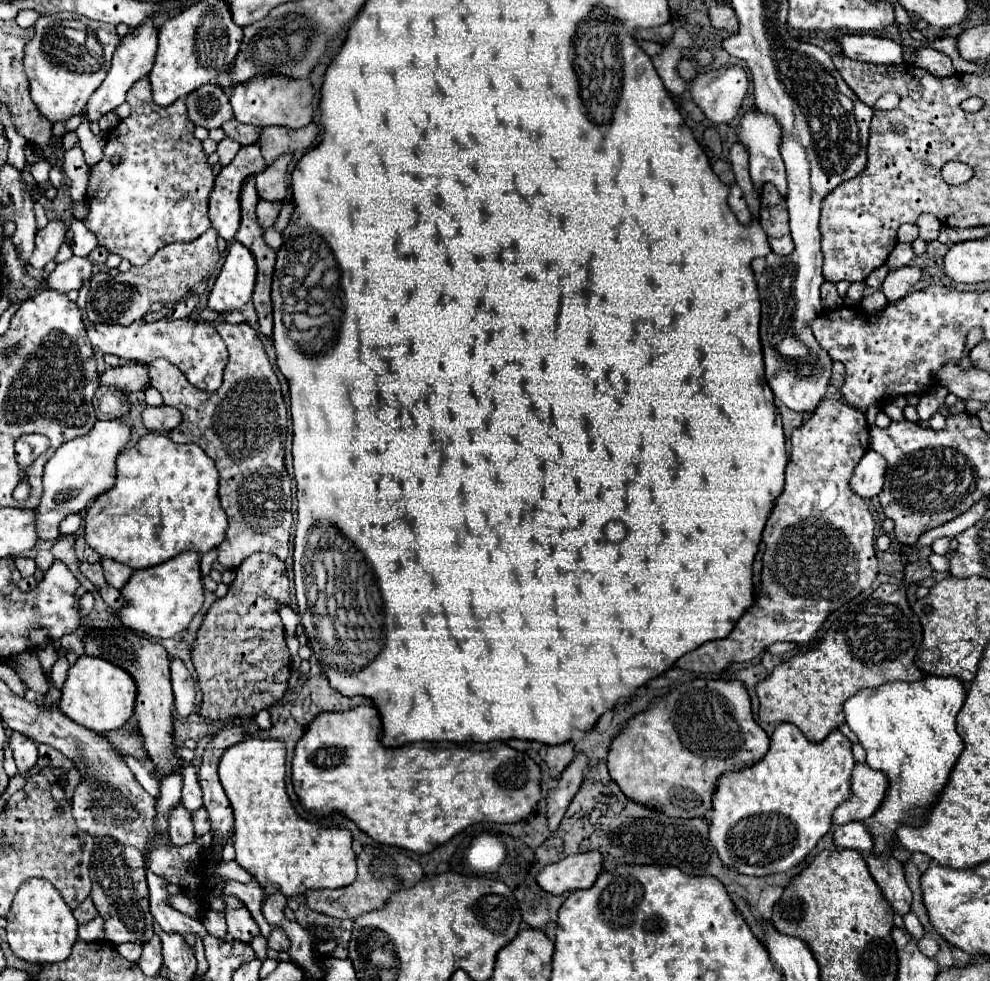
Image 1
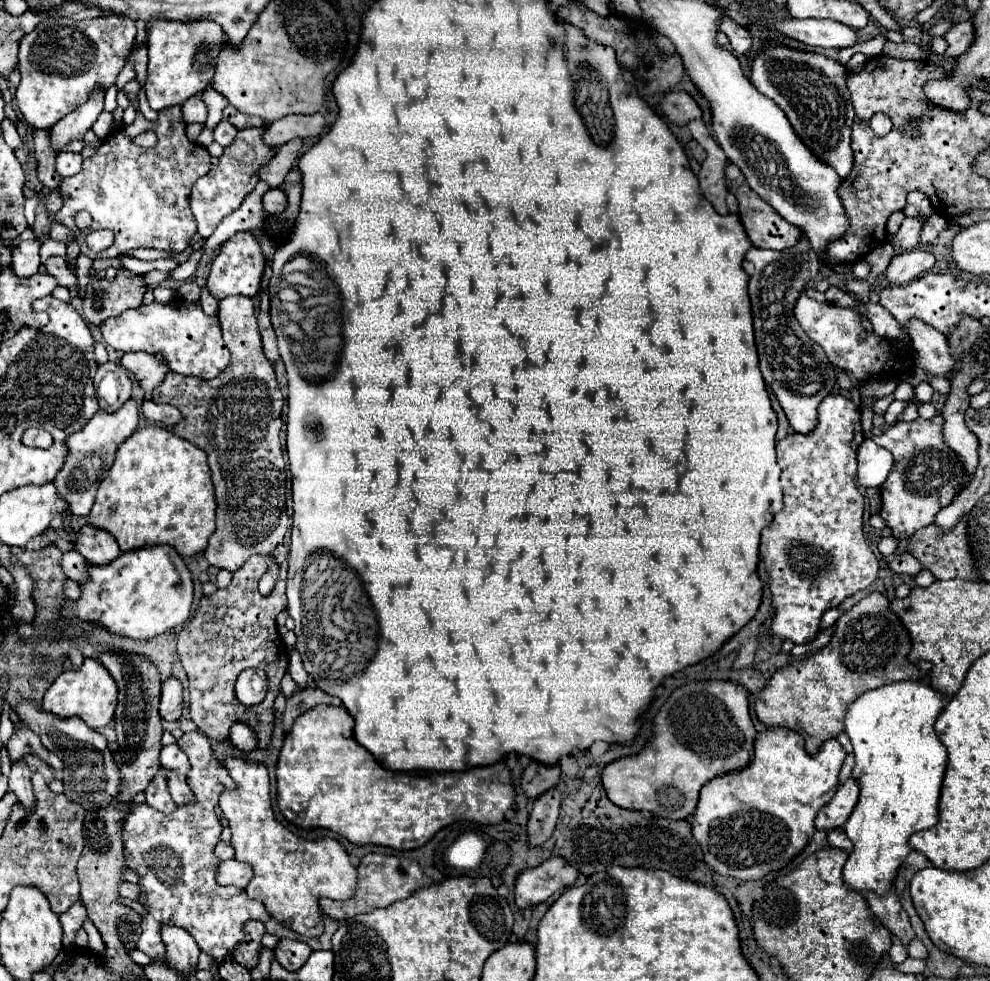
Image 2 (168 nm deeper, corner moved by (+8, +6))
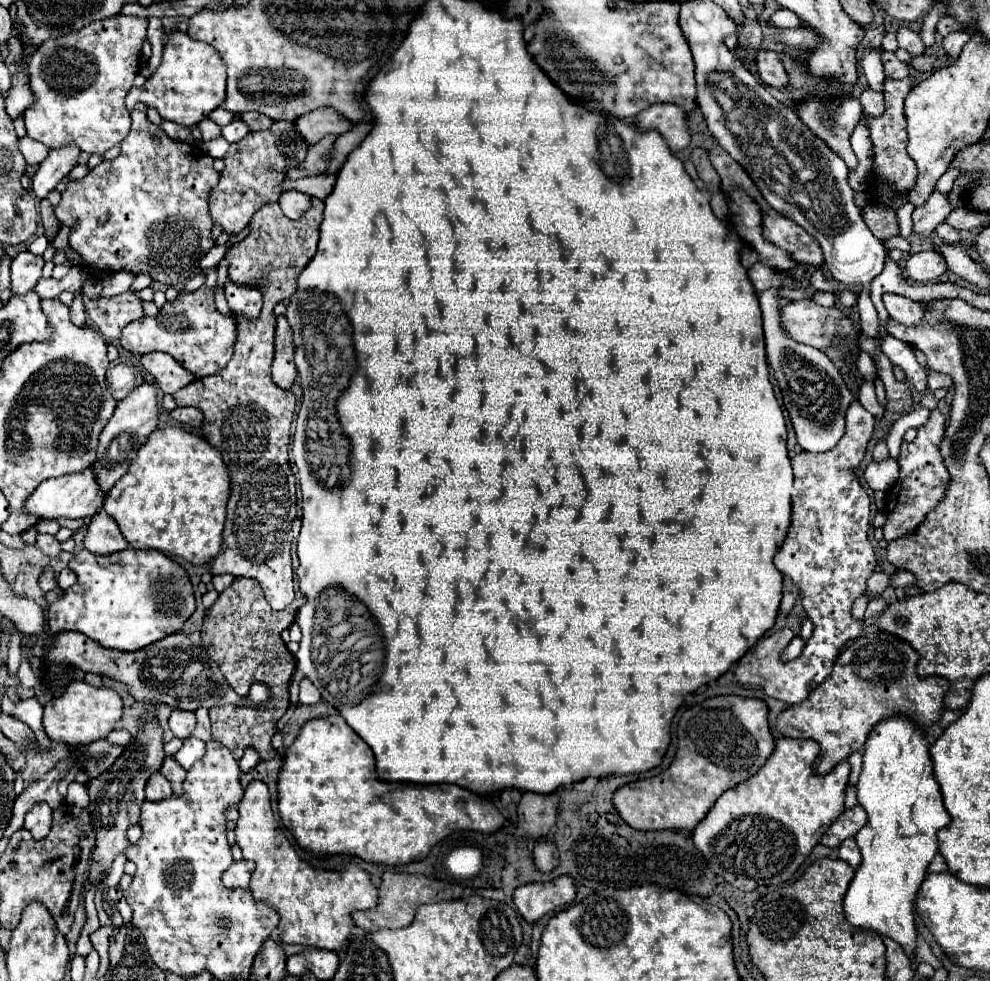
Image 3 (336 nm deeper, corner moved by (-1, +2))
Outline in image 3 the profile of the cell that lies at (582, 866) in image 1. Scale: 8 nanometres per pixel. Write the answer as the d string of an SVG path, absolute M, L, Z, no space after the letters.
M559 875L553 881L545 883L527 883L515 889L513 901L521 917L529 923L535 923L545 913L567 905L575 899L577 889L571 875Z

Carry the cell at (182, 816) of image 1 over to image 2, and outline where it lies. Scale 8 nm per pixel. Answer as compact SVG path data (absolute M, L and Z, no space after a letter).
M158 773L150 785L144 789L144 795L146 795L146 803L162 813L172 813L176 809L176 803L172 801L170 793L168 793L168 783L166 783L166 777L162 773Z

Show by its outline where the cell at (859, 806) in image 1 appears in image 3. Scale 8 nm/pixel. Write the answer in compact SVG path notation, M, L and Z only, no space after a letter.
M855 805L851 809L845 809L833 823L831 827L825 831L821 843L827 847L837 847L843 839L853 837L857 833L857 829L861 829L861 825L865 825L867 821L867 813L861 805Z

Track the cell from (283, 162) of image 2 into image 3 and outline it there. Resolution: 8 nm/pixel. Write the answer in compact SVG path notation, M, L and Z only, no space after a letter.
M323 137L319 143L311 145L305 161L299 167L293 167L287 171L287 179L301 179L301 177L311 177L311 175L323 173L327 169L325 157L329 155L333 141L335 141L335 137Z

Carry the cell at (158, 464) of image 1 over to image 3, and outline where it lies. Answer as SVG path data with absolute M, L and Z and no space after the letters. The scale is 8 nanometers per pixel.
M165 427L147 437L127 473L105 493L103 511L115 519L133 549L157 549L203 565L221 549L227 499L229 475L217 449L181 427Z

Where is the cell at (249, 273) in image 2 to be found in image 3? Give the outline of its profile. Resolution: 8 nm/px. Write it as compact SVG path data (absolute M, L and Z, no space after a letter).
M233 281L225 283L225 297L229 303L229 309L235 315L245 315L249 319L257 317L263 305L263 293L255 285L237 285Z

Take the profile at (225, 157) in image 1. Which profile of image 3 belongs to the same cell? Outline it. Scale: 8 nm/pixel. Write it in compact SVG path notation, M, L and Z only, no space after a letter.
M235 117L229 125L223 127L223 137L225 137L225 141L229 141L229 143L241 141L247 133L249 133L249 129L245 127L245 123L243 123L239 117Z

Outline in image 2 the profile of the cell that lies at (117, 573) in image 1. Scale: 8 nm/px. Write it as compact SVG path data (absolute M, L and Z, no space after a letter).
M86 523L78 529L78 533L80 537L74 541L74 549L94 565L106 565L120 555L116 539L108 531L94 529L94 525Z

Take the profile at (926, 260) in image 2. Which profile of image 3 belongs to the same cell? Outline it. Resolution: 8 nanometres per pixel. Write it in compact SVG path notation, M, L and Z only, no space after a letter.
M923 251L923 253L915 253L907 259L907 279L913 283L927 283L937 279L939 275L943 275L947 269L945 259L941 257L941 253L935 251Z

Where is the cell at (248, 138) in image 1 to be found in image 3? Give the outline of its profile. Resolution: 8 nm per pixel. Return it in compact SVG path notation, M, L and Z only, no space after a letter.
M257 111L243 113L243 115L241 115L241 119L243 119L243 123L245 123L251 131L263 131L263 129L269 129L269 127L271 127L271 123L273 123L269 117L265 117L265 115L257 113Z

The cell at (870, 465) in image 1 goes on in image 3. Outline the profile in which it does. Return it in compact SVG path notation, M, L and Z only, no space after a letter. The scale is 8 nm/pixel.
M887 457L885 461L871 461L865 469L865 481L873 491L889 489L891 485L895 485L897 479L899 479L899 463L893 457Z

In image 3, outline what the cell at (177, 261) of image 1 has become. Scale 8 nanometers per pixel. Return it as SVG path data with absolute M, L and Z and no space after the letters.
M125 291L115 297L101 297L97 301L85 299L87 317L93 325L103 333L105 339L117 341L121 329L129 321L137 321L143 317L143 301L137 299L131 291Z

